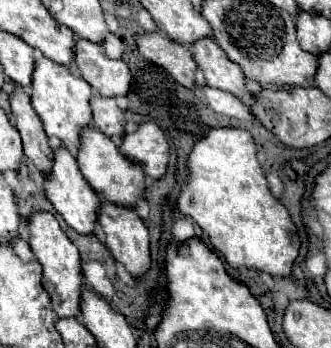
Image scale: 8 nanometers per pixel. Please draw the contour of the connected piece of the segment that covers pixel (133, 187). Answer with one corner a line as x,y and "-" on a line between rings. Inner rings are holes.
85,126
79,134
79,148
77,148
77,164
85,180
91,184
91,188
101,194
107,202
113,204
125,204
125,206
135,206
137,198
145,192
145,174
141,166
137,166
133,160
125,158
115,142
101,134
95,126

